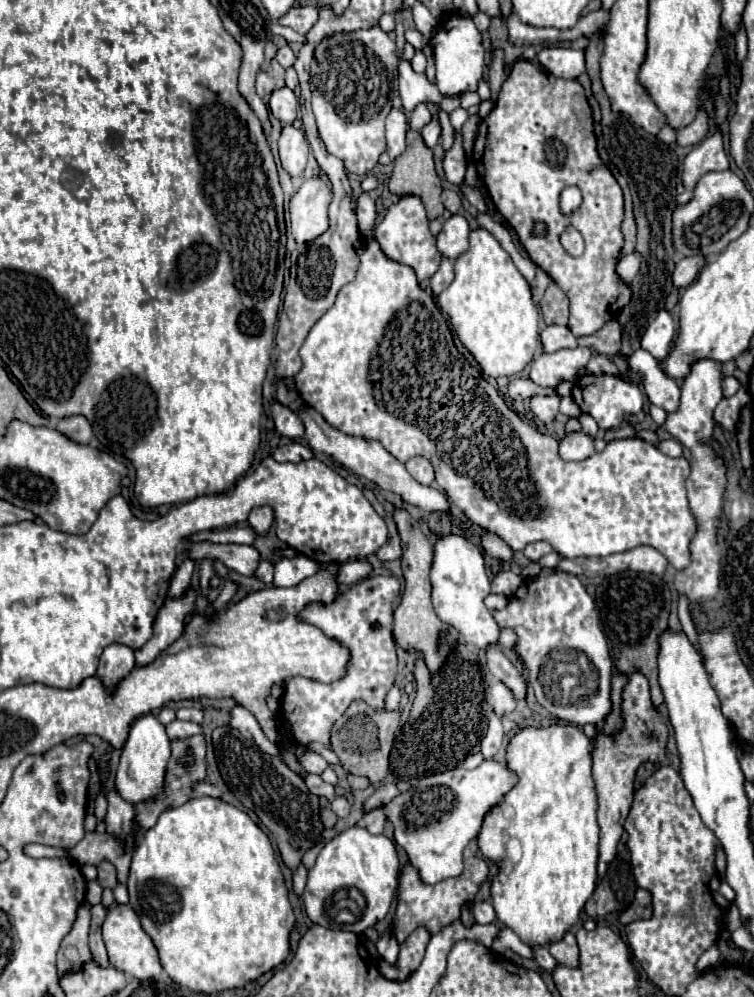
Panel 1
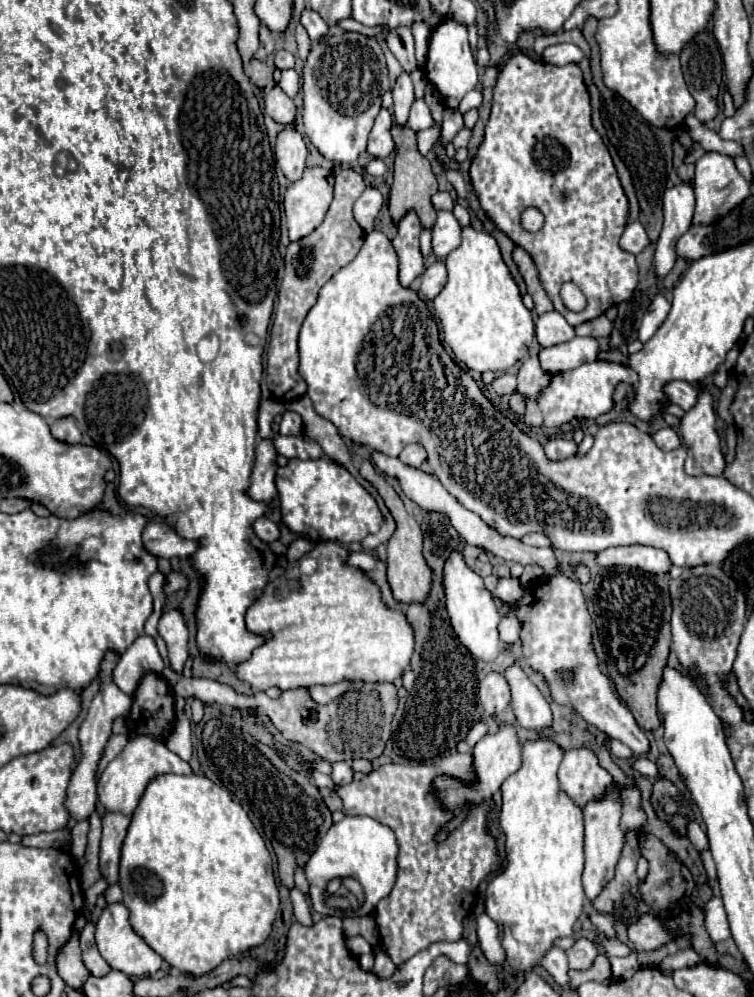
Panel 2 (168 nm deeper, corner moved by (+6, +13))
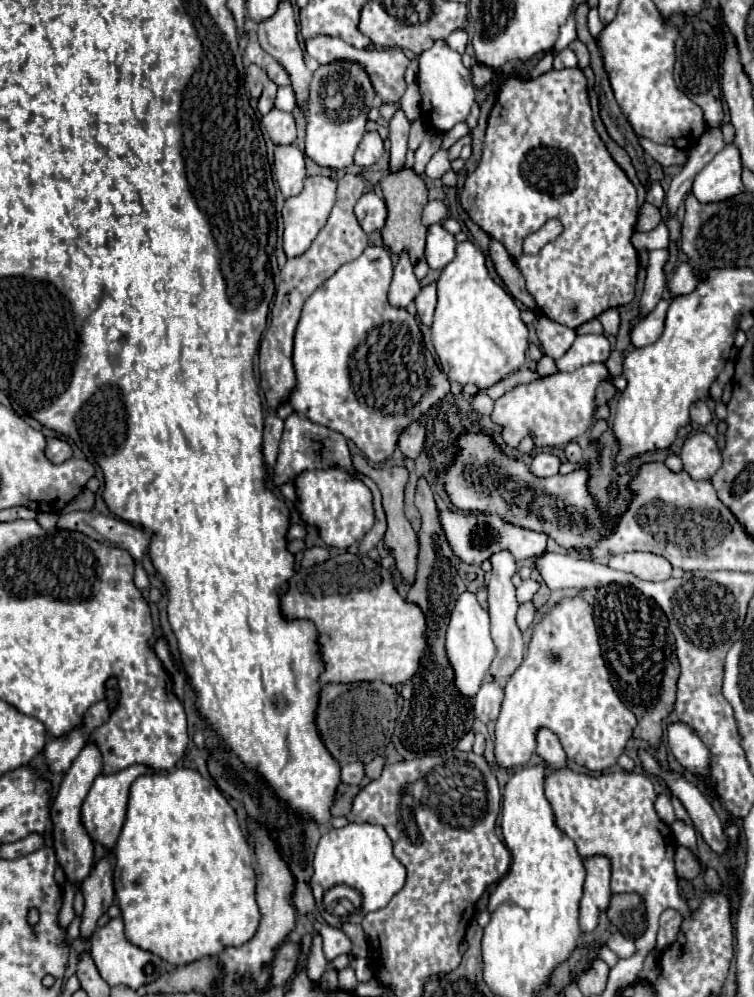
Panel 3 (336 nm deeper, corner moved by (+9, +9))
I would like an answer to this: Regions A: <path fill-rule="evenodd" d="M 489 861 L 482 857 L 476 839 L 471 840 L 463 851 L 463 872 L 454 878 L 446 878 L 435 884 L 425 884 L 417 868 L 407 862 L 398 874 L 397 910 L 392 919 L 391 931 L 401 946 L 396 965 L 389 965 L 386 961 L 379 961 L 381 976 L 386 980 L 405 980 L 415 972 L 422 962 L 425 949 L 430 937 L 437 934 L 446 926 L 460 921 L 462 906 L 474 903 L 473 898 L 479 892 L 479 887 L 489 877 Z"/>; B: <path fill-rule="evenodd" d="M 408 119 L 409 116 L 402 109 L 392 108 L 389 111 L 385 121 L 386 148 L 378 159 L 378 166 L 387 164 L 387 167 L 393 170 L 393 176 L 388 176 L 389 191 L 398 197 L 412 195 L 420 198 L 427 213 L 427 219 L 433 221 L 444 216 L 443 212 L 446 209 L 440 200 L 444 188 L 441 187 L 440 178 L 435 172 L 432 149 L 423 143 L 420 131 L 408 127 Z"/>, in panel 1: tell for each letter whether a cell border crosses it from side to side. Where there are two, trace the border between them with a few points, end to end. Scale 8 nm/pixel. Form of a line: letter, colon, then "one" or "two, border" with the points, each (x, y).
A: two, border (431, 935), (420, 926), (401, 945)
B: two, border (409, 128), (405, 133), (405, 148), (390, 167)

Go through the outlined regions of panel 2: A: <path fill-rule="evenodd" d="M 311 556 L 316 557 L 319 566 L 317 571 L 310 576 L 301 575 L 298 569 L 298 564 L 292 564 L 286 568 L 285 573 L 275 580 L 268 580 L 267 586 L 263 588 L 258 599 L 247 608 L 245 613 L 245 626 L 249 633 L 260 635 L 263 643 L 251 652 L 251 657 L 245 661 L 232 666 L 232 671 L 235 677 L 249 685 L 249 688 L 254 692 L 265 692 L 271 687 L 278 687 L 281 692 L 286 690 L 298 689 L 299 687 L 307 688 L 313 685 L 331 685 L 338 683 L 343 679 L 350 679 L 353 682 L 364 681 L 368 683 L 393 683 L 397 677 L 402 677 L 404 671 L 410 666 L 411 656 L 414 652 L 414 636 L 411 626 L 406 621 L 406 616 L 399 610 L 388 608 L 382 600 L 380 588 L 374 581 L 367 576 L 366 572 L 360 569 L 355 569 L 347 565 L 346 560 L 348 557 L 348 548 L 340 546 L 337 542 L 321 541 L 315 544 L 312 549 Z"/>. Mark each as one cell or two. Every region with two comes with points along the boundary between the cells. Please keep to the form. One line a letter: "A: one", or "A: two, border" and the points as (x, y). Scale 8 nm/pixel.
A: one

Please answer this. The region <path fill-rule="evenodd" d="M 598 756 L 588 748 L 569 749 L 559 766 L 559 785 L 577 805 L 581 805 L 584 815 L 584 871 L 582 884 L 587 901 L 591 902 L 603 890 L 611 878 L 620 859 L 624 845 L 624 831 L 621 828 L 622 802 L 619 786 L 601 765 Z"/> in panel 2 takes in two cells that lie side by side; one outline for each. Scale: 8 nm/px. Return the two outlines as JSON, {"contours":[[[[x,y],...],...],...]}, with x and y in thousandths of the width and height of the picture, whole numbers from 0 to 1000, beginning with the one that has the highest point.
{"contours":[[[[780,750],[755,751],[741,768],[743,791],[771,809],[814,785],[814,780],[794,767],[792,760]]],[[[818,785],[808,787],[801,795],[780,803],[773,810],[775,817],[775,874],[772,887],[779,904],[784,905],[800,893],[810,881],[822,862],[828,848],[828,834],[824,830],[825,804]]]]}

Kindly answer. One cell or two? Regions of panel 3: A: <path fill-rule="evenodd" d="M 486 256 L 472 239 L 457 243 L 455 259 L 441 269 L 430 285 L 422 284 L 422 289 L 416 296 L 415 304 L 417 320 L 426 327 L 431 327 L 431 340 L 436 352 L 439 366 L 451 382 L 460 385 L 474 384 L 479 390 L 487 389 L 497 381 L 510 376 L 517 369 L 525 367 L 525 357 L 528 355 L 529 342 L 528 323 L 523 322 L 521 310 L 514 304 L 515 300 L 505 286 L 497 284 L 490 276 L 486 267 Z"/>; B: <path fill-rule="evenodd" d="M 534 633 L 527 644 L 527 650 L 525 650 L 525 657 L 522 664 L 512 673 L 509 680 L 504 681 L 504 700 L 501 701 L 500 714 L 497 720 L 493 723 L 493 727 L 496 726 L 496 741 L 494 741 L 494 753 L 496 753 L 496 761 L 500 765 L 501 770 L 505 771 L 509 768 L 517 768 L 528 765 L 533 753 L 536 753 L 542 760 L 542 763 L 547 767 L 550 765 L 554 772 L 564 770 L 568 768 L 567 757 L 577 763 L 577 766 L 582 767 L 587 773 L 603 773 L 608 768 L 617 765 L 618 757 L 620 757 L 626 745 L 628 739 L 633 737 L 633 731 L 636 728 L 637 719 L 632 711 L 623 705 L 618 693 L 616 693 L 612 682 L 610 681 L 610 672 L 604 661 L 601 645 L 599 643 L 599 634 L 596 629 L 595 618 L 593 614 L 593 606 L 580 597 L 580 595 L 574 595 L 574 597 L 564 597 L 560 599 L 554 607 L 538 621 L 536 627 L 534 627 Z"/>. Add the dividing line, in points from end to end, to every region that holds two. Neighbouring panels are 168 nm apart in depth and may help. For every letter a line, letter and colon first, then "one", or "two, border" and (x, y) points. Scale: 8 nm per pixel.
A: two, border (434, 280), (436, 304), (431, 326)
B: two, border (535, 752), (537, 733), (542, 728), (547, 728), (559, 740), (567, 756)

